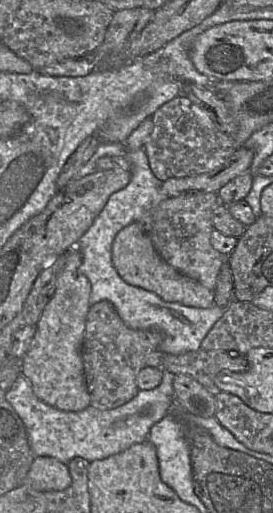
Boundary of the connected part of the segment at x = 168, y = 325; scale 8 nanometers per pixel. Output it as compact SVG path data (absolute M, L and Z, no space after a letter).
M144 149L127 152L127 158L131 163L130 183L111 195L76 246L82 254L82 272L91 283L90 302L92 305L100 301L110 302L124 323L132 329L161 332L163 340L158 350L165 354L180 355L197 351L225 310L216 304L202 309L164 301L153 292L126 283L113 264L113 244L118 233L130 224L140 221L152 208L169 198L162 192L163 181L154 175Z

